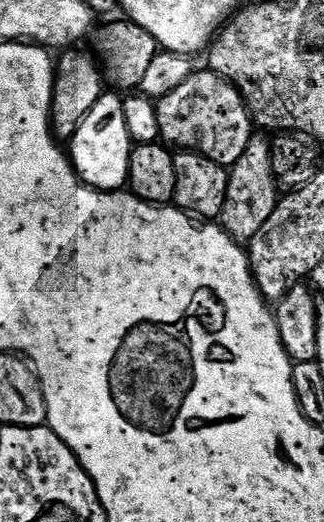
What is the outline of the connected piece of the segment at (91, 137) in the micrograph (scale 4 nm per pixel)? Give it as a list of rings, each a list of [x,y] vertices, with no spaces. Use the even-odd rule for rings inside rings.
[[[105,91],[99,103],[95,103],[95,107],[91,107],[83,119],[79,131],[75,131],[67,153],[78,177],[86,185],[102,191],[121,191],[126,188],[129,180],[129,160],[134,144],[127,131],[127,119],[123,116],[122,98],[116,92]]]

